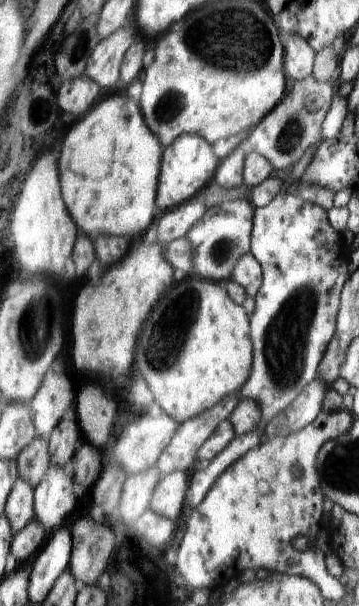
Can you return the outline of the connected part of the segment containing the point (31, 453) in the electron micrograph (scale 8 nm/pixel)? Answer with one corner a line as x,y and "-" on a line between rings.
40,436
36,437
18,461
20,476
38,488
53,465
50,443

